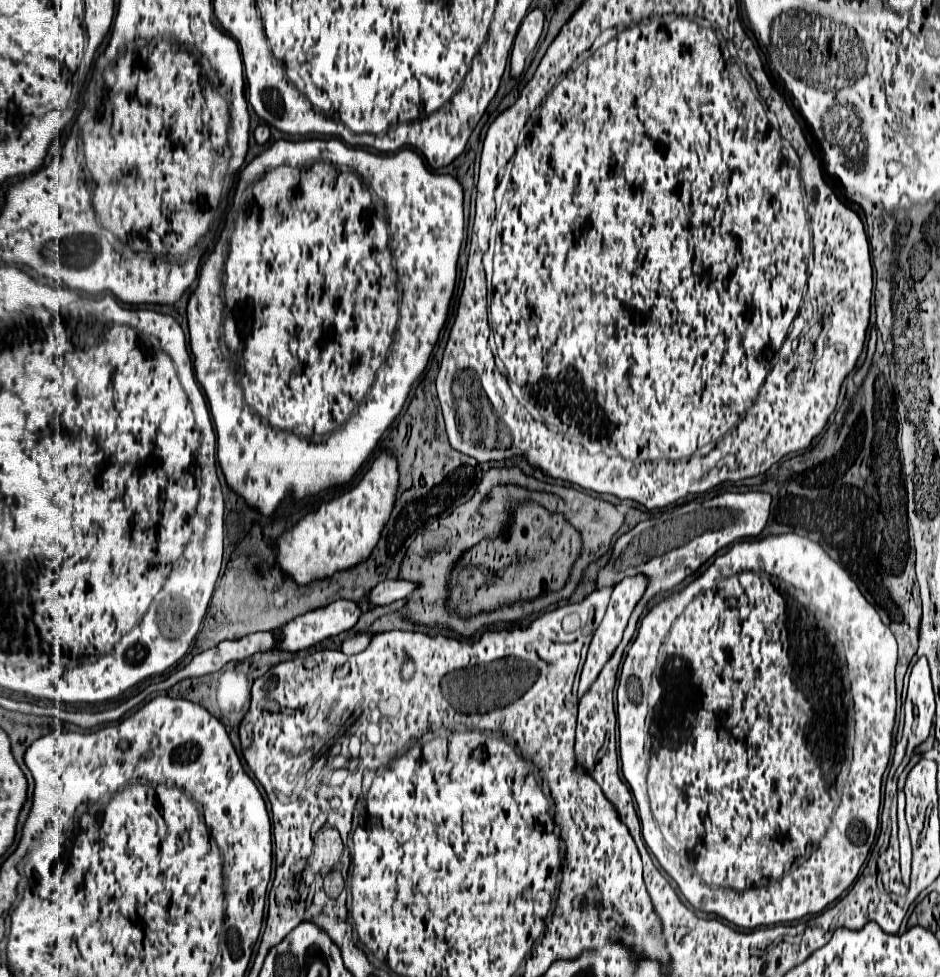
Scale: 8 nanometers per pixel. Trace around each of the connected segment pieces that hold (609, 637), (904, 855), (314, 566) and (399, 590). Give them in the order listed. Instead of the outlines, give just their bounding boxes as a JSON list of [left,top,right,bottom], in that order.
[[578,574,650,698],[897,791,912,886],[278,454,398,584],[366,580,416,606]]

